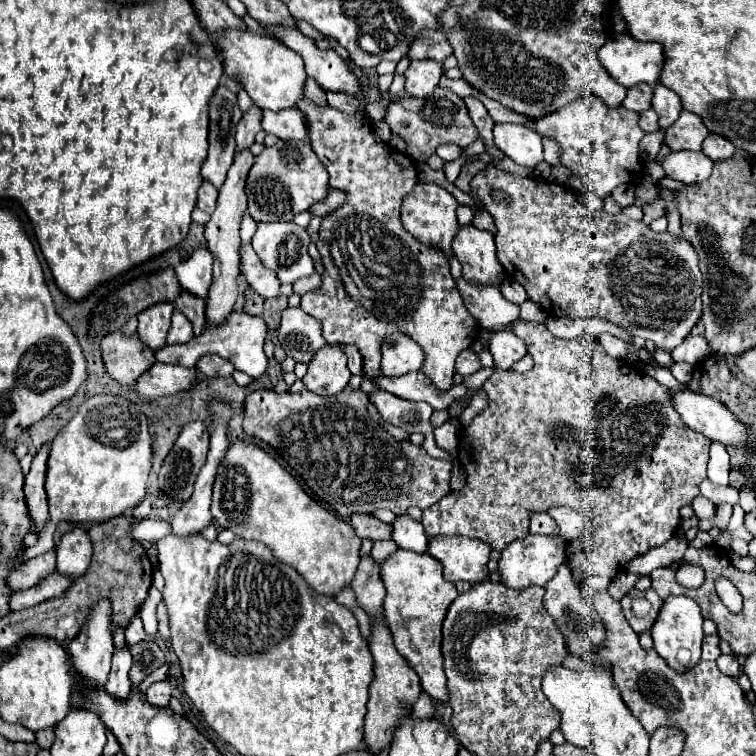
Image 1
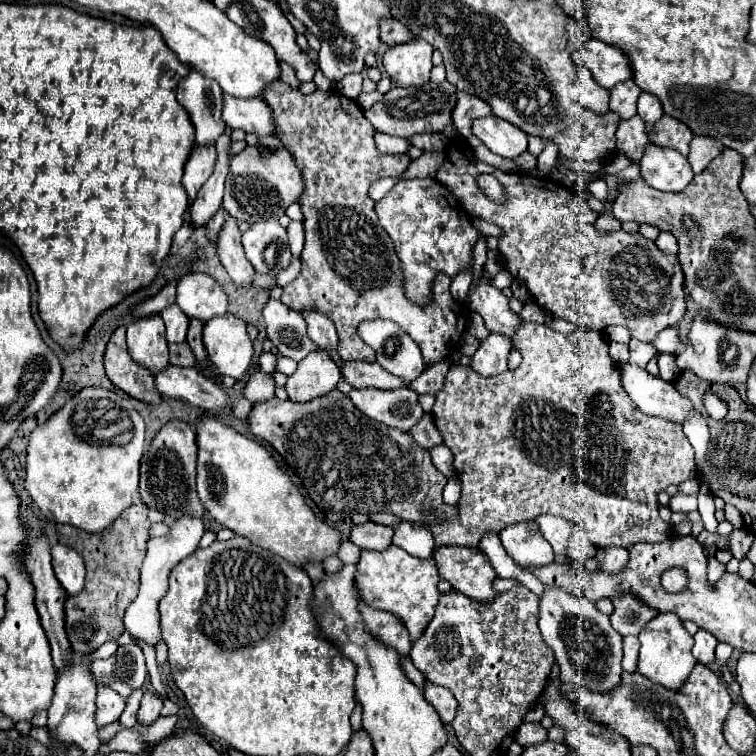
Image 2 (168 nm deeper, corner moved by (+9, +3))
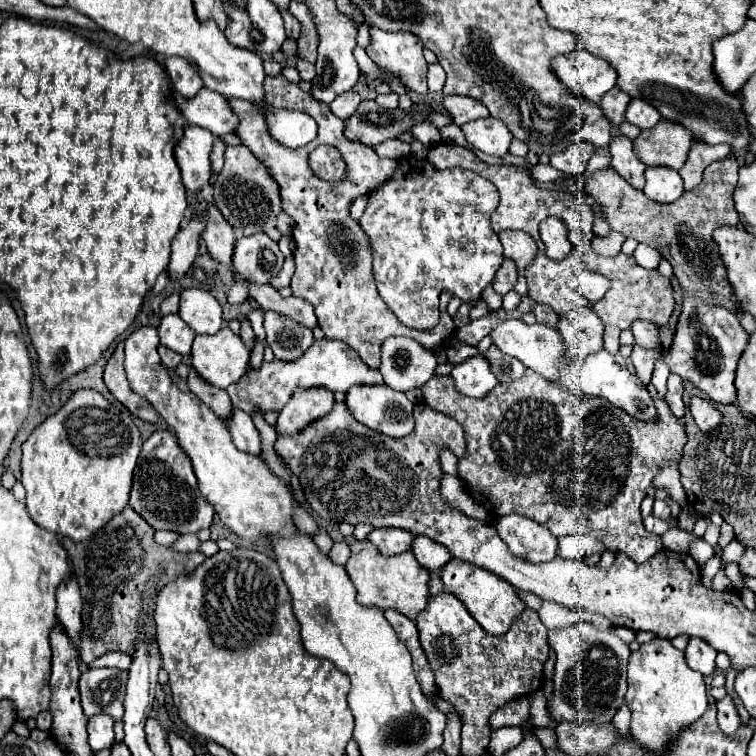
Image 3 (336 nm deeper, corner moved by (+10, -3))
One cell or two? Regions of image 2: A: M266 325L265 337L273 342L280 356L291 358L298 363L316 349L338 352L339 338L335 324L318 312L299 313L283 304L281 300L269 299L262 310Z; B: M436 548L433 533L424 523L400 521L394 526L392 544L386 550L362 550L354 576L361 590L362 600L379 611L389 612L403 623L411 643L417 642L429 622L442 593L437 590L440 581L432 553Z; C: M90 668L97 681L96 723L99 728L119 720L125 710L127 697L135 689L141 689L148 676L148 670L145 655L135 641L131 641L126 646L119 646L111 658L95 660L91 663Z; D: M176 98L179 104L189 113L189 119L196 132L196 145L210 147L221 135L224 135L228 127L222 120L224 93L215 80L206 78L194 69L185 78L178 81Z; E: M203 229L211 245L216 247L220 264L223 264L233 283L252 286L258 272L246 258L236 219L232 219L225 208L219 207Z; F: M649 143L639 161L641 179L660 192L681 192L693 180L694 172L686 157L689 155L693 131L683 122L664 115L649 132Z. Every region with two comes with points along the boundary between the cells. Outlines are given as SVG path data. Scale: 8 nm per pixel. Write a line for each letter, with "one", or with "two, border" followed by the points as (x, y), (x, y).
A: two, border (302, 313), (306, 322), (307, 335), (316, 348)
B: two, border (392, 544), (398, 545), (417, 557), (431, 557)
C: two, border (97, 685), (105, 683), (125, 699)
D: one
E: two, border (229, 217), (225, 220), (215, 245)
F: two, border (650, 142), (659, 146), (670, 147), (686, 156)

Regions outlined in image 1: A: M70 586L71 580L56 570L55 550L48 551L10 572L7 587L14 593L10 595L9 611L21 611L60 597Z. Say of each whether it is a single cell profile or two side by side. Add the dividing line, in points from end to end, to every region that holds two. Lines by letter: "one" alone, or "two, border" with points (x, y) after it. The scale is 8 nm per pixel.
A: two, border (56, 571), (48, 574), (34, 585), (17, 590), (14, 593)

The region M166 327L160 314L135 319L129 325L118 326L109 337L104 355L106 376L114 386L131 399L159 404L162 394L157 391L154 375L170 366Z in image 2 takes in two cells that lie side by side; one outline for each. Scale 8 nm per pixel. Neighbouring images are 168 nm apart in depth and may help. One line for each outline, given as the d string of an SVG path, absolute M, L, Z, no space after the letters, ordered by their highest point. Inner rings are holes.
M160 314L135 319L126 325L126 346L135 362L155 375L170 366L166 327Z
M126 325L118 326L111 333L106 344L104 368L111 383L131 399L147 404L159 404L162 400L152 372L135 362L129 354L126 346Z

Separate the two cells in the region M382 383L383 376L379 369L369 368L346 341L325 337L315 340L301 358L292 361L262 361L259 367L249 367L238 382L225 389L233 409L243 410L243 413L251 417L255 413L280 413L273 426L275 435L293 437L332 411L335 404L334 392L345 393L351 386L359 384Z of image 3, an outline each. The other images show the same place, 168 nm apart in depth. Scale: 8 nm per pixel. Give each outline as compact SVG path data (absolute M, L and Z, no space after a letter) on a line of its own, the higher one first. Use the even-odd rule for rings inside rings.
M325 337L315 340L313 346L310 346L301 358L292 361L262 361L259 367L249 367L238 382L225 389L232 401L233 409L243 410L243 413L252 417L255 413L280 413L284 405L300 390L326 389L332 393L345 393L351 386L382 383L383 376L379 369L369 368L346 341Z
M326 389L297 391L284 405L274 424L277 437L293 437L313 425L319 418L326 417L335 404L333 393Z

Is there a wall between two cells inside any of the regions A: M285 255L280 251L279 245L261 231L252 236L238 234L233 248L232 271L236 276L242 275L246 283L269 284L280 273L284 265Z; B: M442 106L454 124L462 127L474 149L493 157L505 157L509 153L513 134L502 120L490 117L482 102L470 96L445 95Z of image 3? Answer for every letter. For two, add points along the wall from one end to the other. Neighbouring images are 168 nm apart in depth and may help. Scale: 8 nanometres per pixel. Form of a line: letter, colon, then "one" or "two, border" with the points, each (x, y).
A: one
B: two, border (489, 117), (472, 119), (466, 121), (462, 126)

